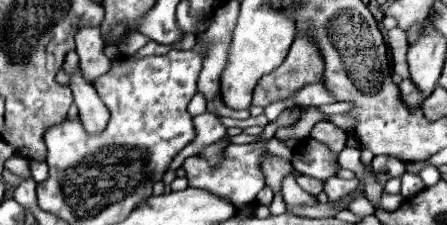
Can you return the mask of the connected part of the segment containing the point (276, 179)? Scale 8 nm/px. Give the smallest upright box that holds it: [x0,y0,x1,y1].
[260,154,292,192]

